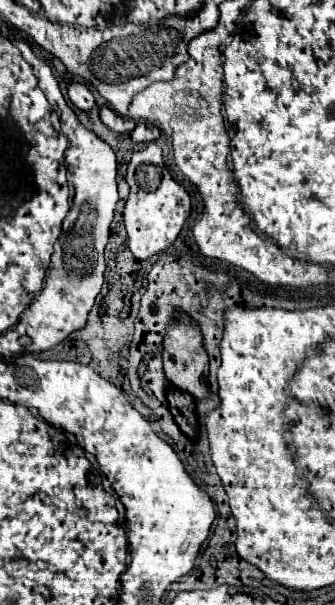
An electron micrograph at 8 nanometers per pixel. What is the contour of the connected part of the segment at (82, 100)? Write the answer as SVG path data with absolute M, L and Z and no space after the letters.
M71 83L69 89L67 89L67 95L73 101L73 105L79 107L81 111L89 111L89 109L95 107L93 93L83 83Z

